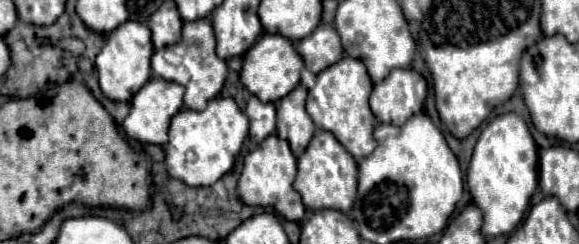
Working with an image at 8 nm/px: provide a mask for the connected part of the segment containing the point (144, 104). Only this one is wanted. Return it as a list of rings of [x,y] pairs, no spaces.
[[[153,77],[151,81],[147,81],[141,87],[141,91],[131,99],[131,113],[127,115],[127,119],[123,123],[123,129],[127,131],[127,135],[141,143],[165,145],[169,121],[183,107],[183,93],[185,93],[185,89],[173,81],[165,81],[161,77]]]

